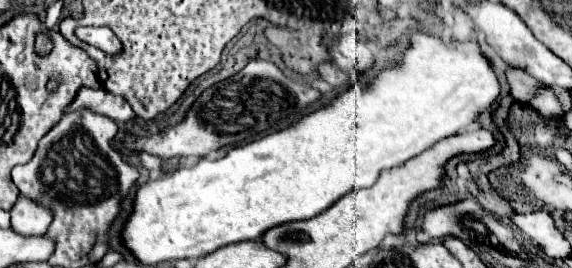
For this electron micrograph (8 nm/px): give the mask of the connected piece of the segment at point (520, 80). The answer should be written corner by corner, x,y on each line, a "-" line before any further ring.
508,69
506,77
508,77
508,83
510,83
512,97
522,101
522,103
526,103
532,97
534,87
538,85
538,81
534,81
528,73
522,73
518,69

